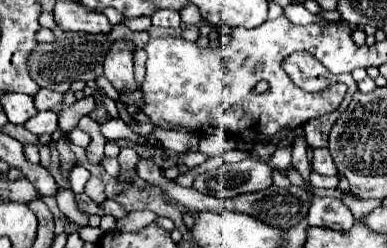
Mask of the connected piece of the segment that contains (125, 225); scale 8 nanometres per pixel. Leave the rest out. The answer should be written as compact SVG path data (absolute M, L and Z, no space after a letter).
M149 210L133 211L124 219L117 220L116 230L125 232L140 231L143 227L154 223L158 216Z

